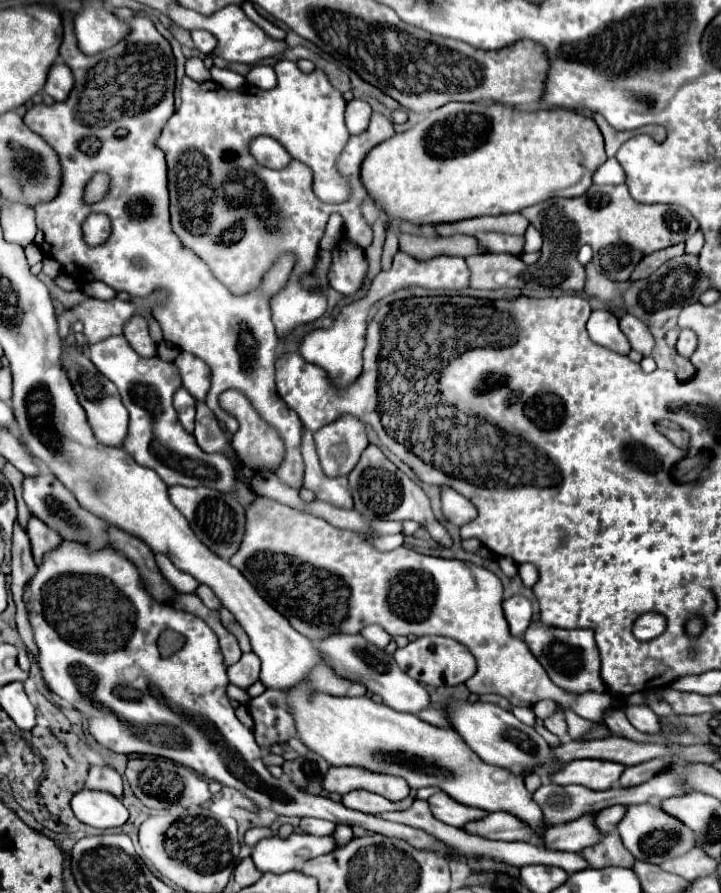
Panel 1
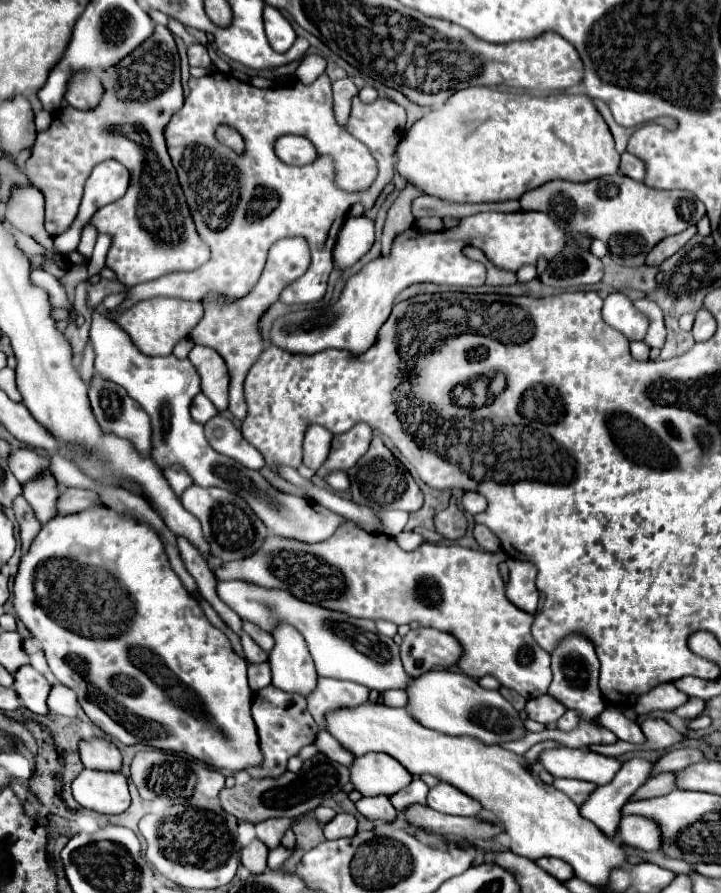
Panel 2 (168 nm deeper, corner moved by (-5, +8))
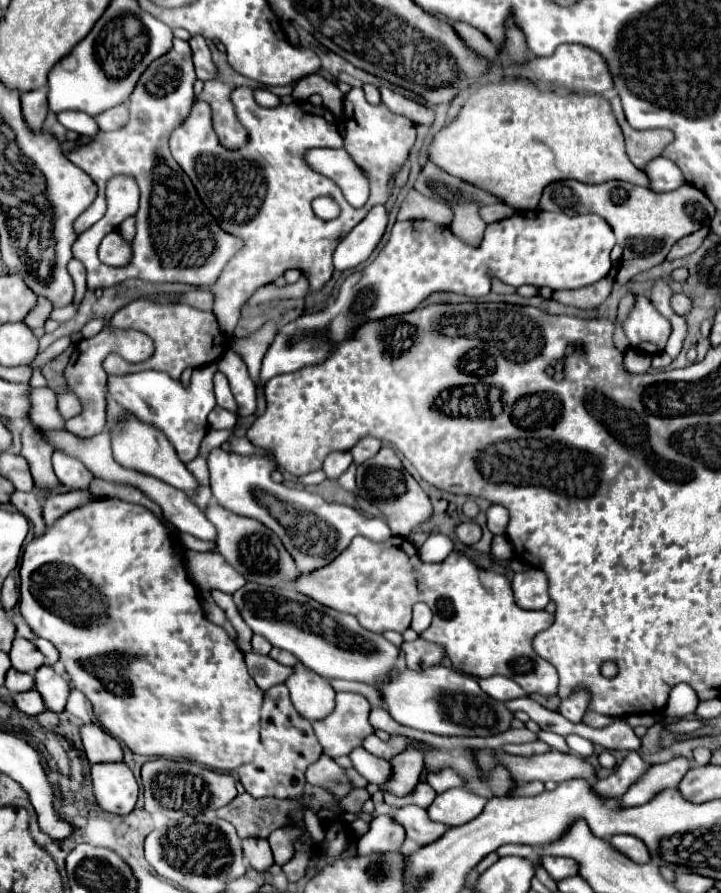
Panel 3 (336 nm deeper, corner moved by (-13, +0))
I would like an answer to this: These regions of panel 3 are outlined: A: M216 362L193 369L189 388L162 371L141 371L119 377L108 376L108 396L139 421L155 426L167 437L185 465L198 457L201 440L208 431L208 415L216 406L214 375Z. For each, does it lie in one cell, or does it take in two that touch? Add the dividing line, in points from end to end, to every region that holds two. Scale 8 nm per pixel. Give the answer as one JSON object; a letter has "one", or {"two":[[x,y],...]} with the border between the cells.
{"A":"one"}

